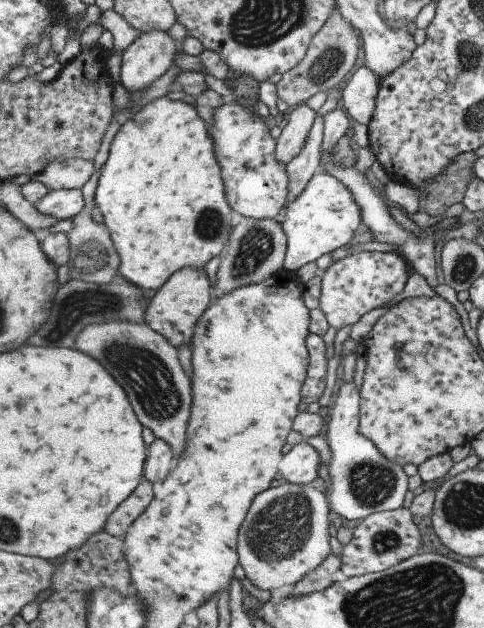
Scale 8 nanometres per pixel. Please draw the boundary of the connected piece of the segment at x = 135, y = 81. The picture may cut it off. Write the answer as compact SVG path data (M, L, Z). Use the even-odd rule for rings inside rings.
M166 31L139 32L138 37L123 49L119 83L128 93L149 87L174 63L178 44Z

